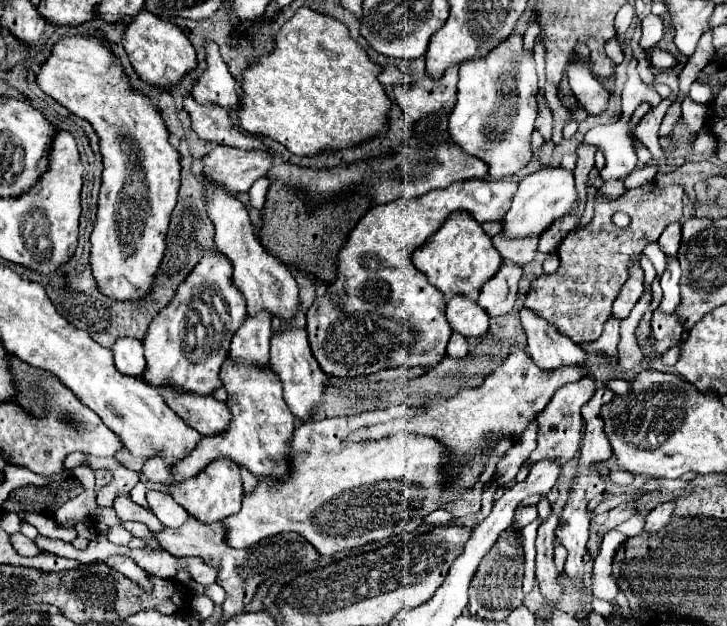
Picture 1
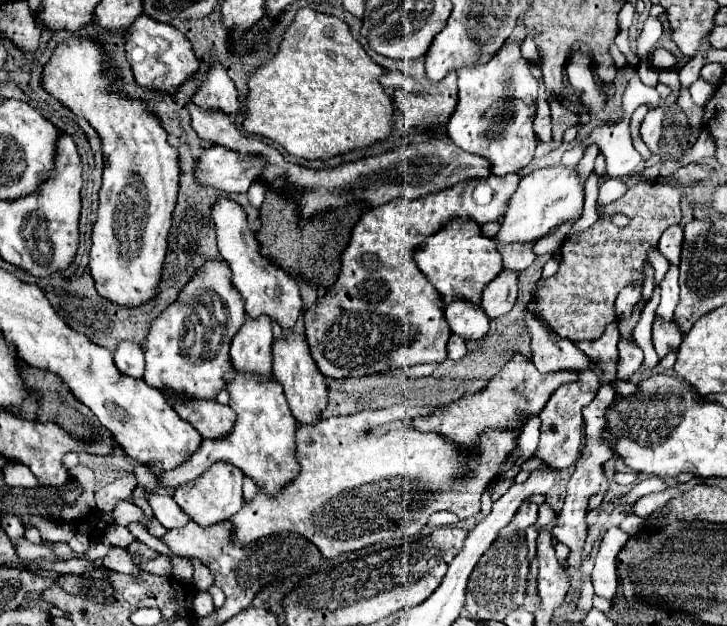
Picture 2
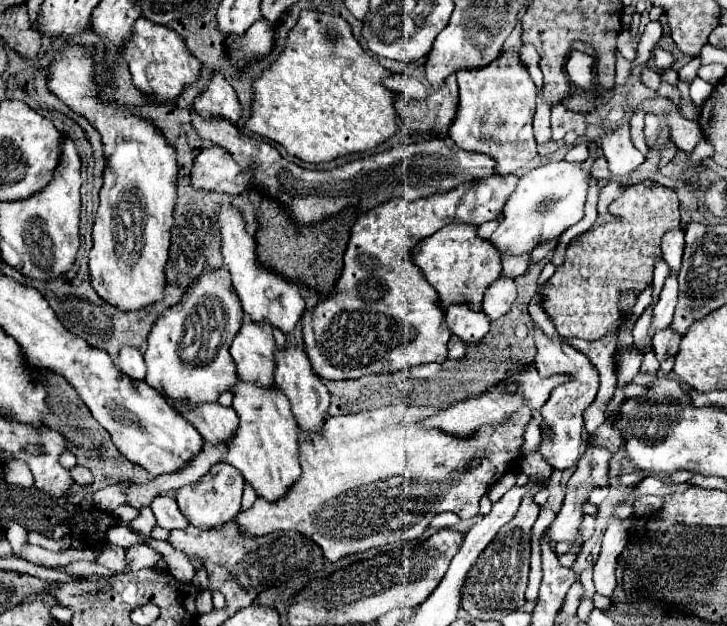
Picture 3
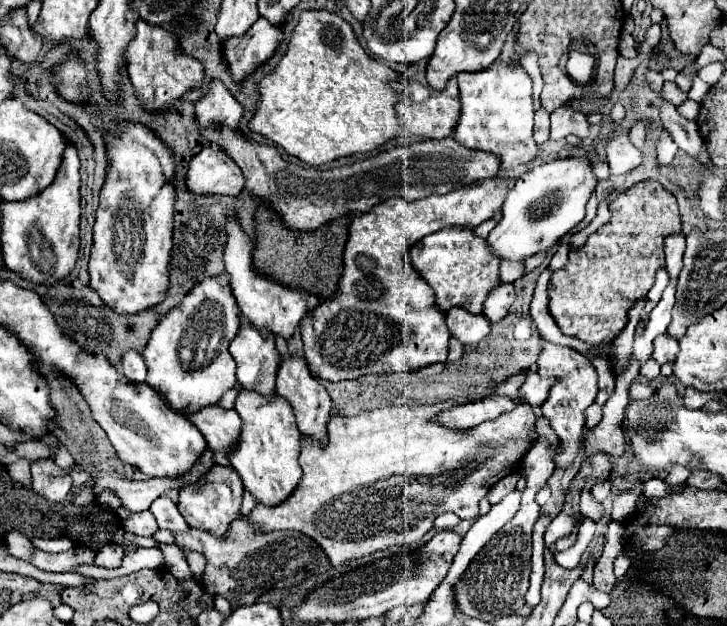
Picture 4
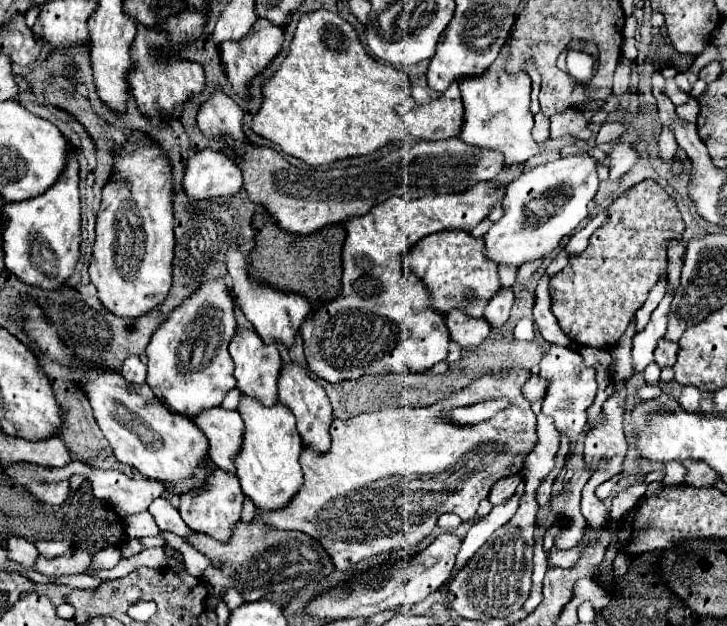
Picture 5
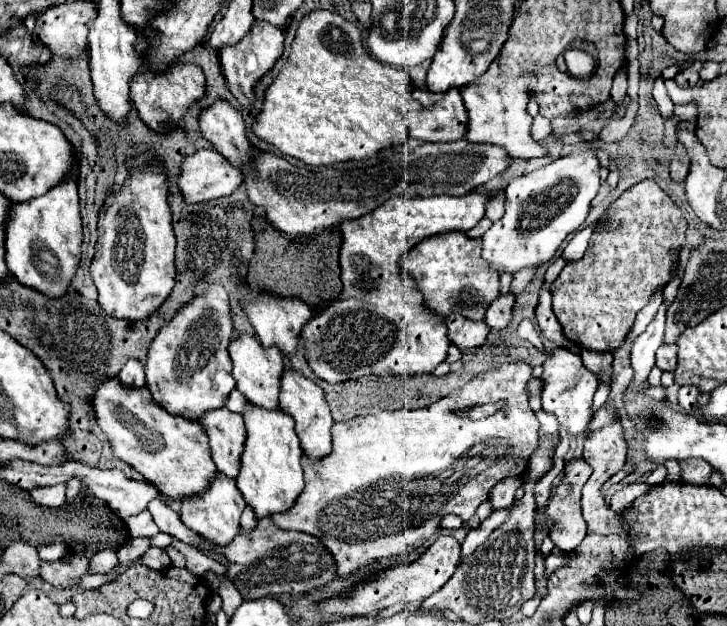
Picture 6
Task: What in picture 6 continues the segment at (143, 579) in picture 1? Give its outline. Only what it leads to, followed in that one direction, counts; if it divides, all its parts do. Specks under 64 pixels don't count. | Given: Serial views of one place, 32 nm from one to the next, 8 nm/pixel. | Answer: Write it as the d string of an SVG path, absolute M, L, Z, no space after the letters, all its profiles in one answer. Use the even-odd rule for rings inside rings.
M102 550L102 552L98 552L98 554L92 556L88 572L90 572L90 574L102 574L102 572L112 570L116 564L118 564L118 554L116 554L116 550Z

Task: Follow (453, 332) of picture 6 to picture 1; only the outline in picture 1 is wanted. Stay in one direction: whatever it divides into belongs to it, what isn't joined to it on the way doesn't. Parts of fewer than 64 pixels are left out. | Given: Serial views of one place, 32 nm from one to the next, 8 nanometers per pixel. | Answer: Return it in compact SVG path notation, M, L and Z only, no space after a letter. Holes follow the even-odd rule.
M450 298L450 302L446 304L446 318L452 330L460 332L466 338L482 336L488 330L490 320L486 310L482 310L476 302L470 302L468 298Z

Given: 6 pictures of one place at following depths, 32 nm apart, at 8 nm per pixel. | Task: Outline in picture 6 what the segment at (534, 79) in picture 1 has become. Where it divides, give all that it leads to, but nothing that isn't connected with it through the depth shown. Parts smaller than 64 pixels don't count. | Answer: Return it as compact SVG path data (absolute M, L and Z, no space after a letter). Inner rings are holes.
M496 76L492 82L486 84L466 84L460 88L464 106L468 112L468 126L464 140L474 144L492 144L502 146L510 160L528 160L534 156L544 156L544 146L536 144L530 136L532 116L528 114L528 78L502 78Z

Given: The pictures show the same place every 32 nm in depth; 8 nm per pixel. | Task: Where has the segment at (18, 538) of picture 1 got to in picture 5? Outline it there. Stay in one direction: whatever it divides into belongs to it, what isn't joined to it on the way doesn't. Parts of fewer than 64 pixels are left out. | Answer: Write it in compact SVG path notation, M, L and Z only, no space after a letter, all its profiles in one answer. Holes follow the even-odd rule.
M72 550L68 554L56 556L56 558L46 558L46 556L38 554L36 568L48 576L64 576L64 574L84 572L90 566L90 562L92 562L92 556L88 550Z

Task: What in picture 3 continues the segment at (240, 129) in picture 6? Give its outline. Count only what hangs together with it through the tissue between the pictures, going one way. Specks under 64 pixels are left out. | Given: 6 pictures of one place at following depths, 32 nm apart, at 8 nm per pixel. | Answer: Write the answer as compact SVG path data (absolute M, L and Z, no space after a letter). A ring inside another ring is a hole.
M216 70L210 76L206 88L194 100L194 106L206 118L224 116L232 124L236 124L236 120L240 118L240 112L242 112L242 106L236 98L236 90L232 88L232 84L224 78L224 74L220 70Z

